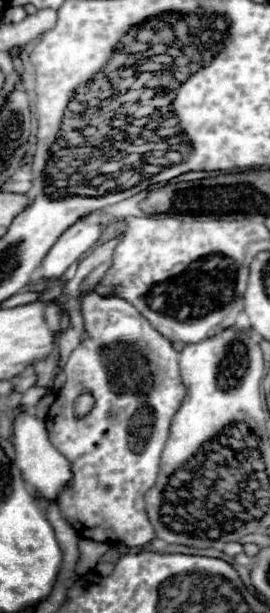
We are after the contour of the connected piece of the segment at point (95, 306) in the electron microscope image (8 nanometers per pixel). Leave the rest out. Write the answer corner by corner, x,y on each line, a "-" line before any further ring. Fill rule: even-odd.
91,289
83,291
79,301
85,321
83,341
65,365
67,381
57,393
57,399
45,419
49,439
73,467
73,481
71,487
59,497
59,511
73,525
79,537
101,543
121,543
125,547
145,547
151,539
155,539
155,533
145,513
143,495
157,479
159,455
169,433
169,421
185,395
177,365
179,353
173,349
171,341
157,333
129,301
117,297
115,293
99,295
-
83,393
91,393
95,397
95,405
87,415
75,417
73,403

